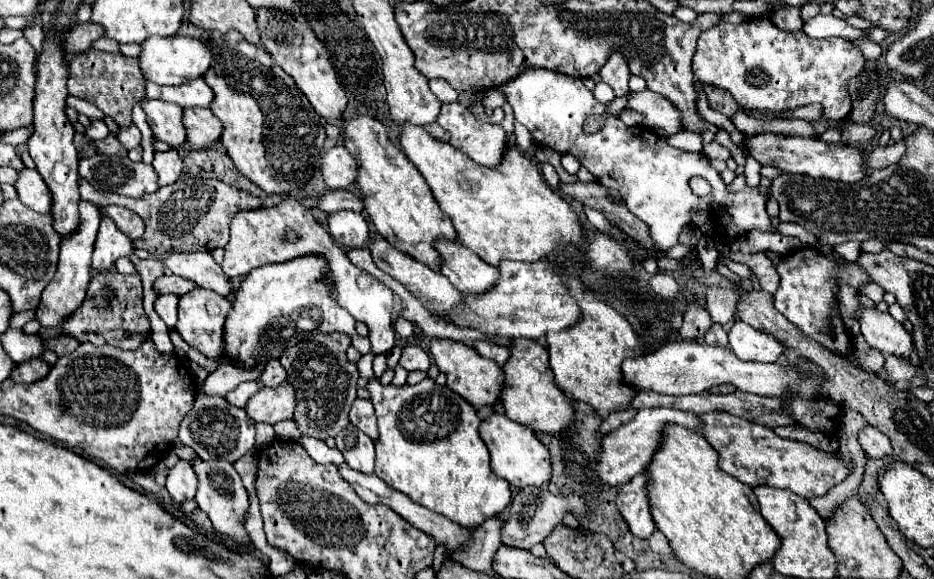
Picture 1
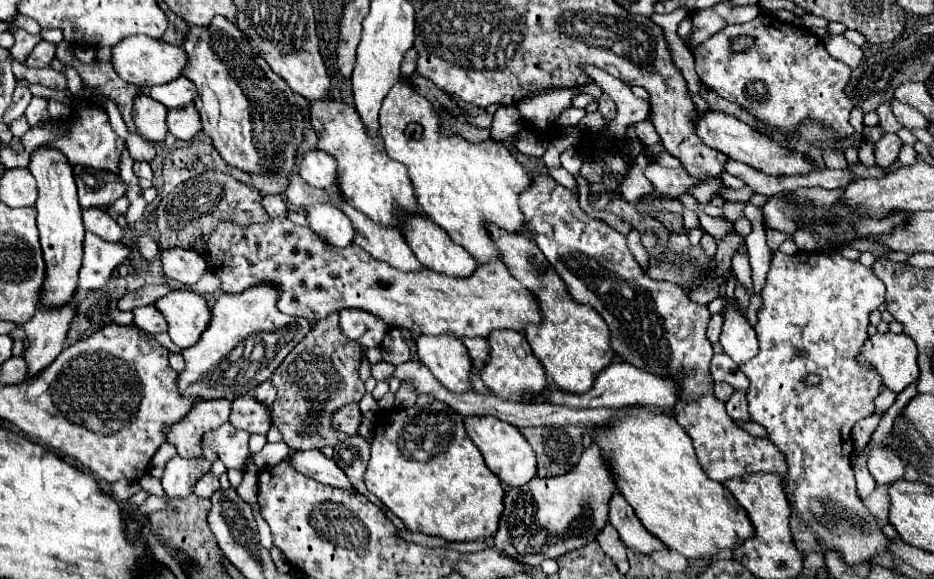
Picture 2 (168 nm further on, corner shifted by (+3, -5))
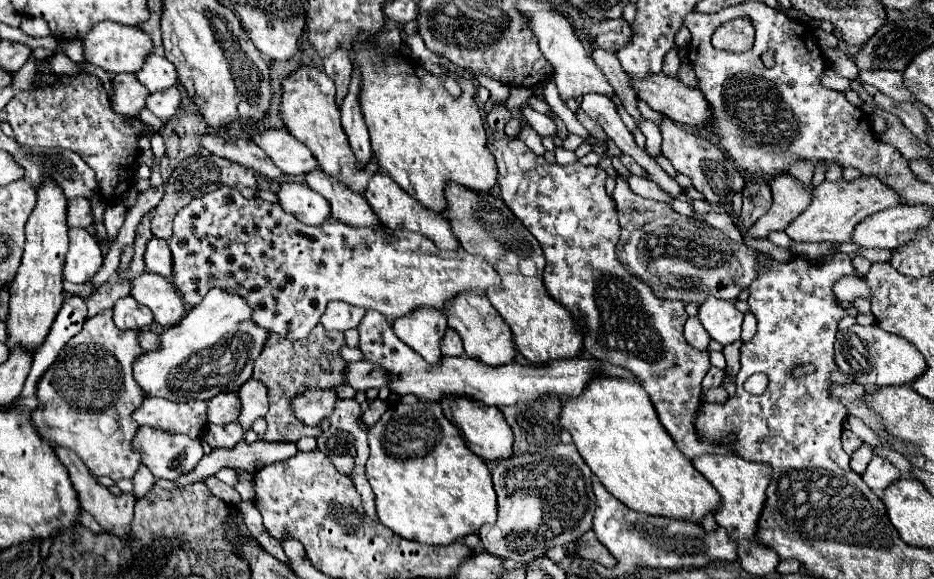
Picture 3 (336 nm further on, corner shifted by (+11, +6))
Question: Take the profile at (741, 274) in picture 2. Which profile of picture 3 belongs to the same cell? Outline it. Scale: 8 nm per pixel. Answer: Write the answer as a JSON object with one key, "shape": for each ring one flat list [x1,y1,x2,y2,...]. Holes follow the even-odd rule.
{"shape":[[706,214,702,220,704,220,706,224,710,224,710,226,714,226,714,228,718,228,718,230,726,232,732,240,736,242,743,241,742,234,736,230,734,222,732,222,726,214]]}

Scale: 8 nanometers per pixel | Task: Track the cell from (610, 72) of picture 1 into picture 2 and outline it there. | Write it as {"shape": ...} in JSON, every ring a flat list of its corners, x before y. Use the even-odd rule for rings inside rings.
{"shape":[[602,95,602,97,600,97,600,101,598,101,598,113,602,115,602,119,604,119,606,123,614,121,614,117,616,117,616,107,614,107,614,101,612,101,608,95]]}

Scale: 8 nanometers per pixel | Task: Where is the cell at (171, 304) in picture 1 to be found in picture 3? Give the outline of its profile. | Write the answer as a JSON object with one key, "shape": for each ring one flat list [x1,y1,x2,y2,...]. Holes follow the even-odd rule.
{"shape":[[132,296,118,300,114,306,114,322,120,330,144,328,144,326,150,326,152,320,154,320,152,312,140,302,136,302]]}

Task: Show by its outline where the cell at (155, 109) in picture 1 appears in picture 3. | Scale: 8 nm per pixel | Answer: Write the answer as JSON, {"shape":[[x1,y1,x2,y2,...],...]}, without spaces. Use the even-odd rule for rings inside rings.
{"shape":[[118,74,112,78,114,84,114,98,112,108,128,118,138,118,140,112,146,108,148,90,138,82,134,74]]}

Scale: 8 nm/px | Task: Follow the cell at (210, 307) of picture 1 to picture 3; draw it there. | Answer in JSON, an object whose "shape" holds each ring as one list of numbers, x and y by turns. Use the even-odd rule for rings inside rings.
{"shape":[[146,272,132,280,132,294,140,304,148,306,154,314,156,324,170,328,178,324,186,314,186,304,164,276]]}

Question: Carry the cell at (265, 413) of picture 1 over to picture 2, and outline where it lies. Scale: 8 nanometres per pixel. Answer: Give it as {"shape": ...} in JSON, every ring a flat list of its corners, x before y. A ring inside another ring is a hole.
{"shape":[[244,395,232,401,232,413,230,413,228,423,248,433,266,435,270,429,270,409,260,405,254,397]]}

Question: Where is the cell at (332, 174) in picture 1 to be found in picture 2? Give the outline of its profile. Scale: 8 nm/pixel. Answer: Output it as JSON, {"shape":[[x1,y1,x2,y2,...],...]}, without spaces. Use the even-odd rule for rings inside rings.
{"shape":[[320,149,308,151,300,157,298,173,308,185,326,189,336,181,336,161,334,157,330,157,328,153]]}

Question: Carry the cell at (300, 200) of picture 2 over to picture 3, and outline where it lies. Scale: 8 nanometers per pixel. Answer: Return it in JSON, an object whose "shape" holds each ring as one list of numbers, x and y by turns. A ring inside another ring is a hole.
{"shape":[[202,136,200,142,212,154,228,158,236,164,242,164,242,166,246,166,246,168,250,168,250,170,254,170,254,172,270,178,270,180,280,180,282,182,286,178,286,174,252,140,244,140,244,138,224,140,220,136]]}

